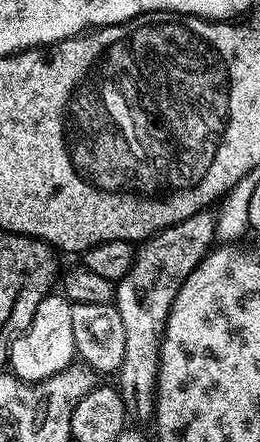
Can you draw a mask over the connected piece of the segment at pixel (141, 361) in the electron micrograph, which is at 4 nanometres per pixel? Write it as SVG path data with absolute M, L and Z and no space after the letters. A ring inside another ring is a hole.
M206 208L179 224L168 226L152 238L144 239L127 276L116 283L115 305L119 320L123 320L123 364L115 375L115 382L132 421L134 418L137 422L145 422L154 417L165 325L175 296L179 296L179 288L214 245L216 222L214 211Z

